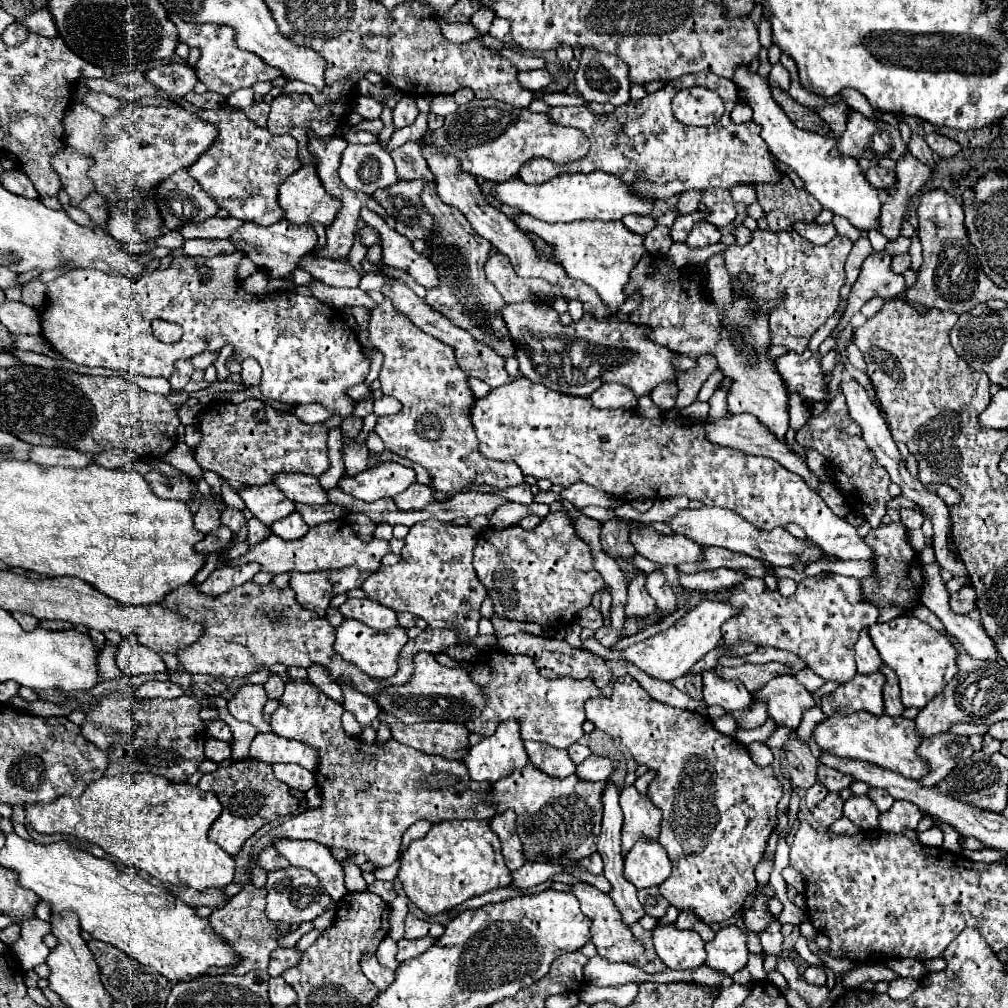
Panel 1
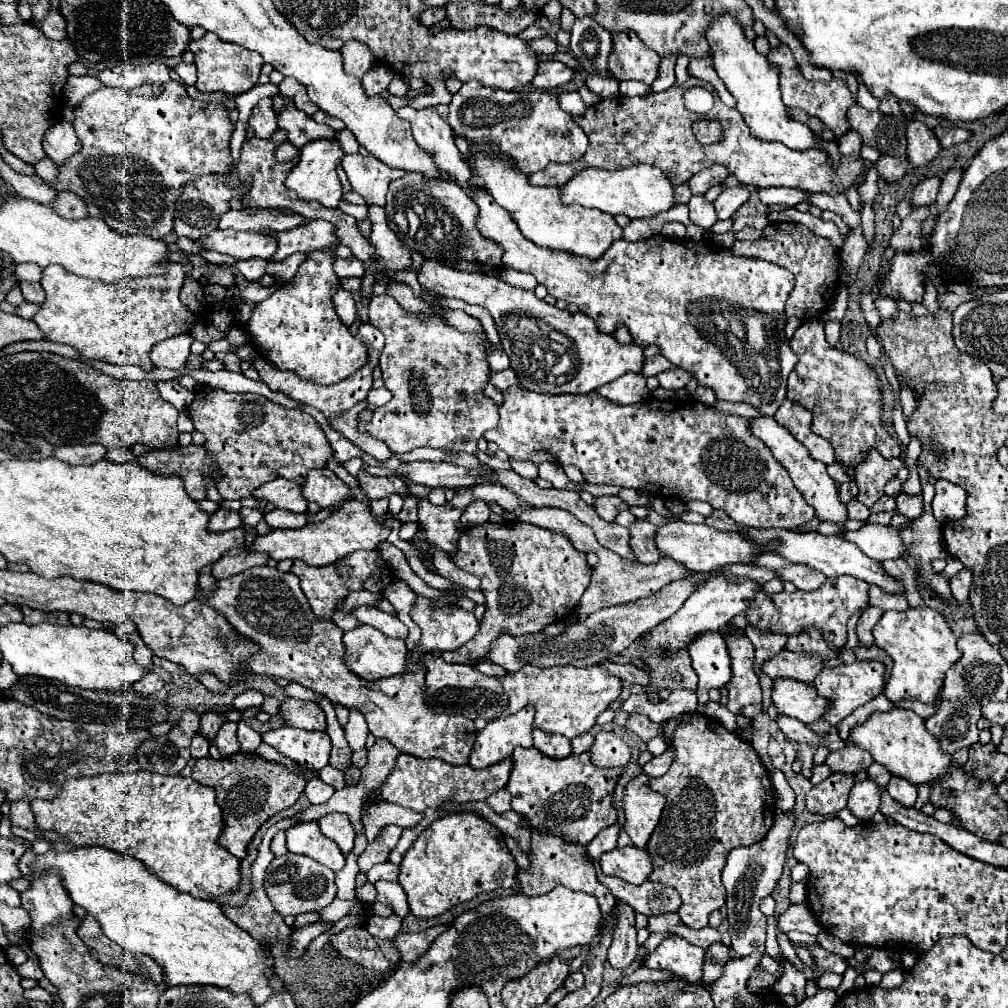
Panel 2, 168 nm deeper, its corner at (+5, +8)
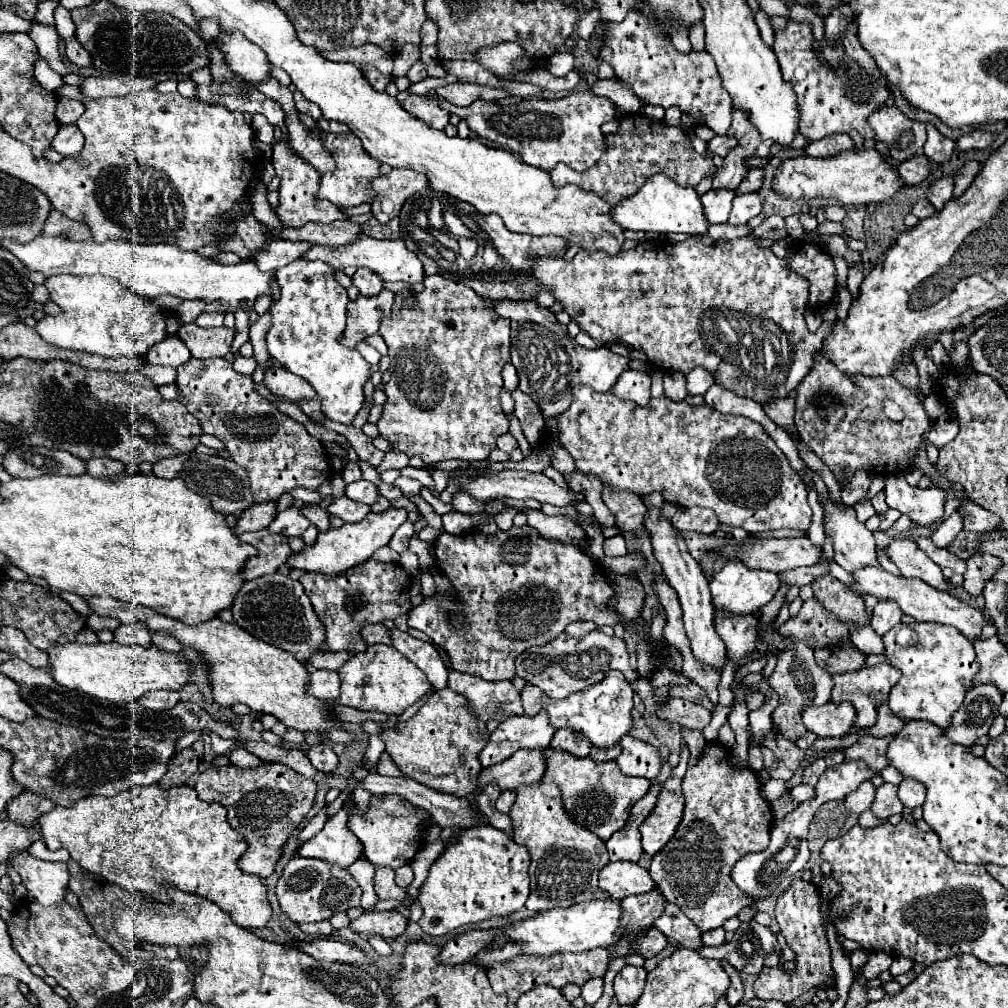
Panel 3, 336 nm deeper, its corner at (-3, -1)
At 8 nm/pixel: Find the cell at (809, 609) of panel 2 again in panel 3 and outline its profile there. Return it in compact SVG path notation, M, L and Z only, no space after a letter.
M868 625L868 627L860 627L858 631L852 633L852 643L866 655L872 653L884 653L884 643L882 637L878 637L878 633Z

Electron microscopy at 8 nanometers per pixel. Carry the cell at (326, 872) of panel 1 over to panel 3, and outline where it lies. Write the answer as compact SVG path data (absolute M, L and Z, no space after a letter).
M340 809L324 827L322 831L308 839L298 855L300 857L316 857L328 863L336 863L340 867L350 867L362 853L362 843L354 833L346 827L346 811Z

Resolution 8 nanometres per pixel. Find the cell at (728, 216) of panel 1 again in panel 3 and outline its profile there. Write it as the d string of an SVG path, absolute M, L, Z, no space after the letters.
M758 193L736 195L728 223L732 223L732 225L744 225L744 223L748 223L752 217L756 217L760 211L762 211L762 203L760 203Z

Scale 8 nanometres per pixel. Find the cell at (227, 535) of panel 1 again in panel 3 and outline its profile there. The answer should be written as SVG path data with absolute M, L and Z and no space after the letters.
M254 503L250 509L242 513L236 525L236 533L244 531L260 531L268 527L276 517L276 503Z

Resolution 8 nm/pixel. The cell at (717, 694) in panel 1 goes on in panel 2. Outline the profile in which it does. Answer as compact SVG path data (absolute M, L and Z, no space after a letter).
M708 632L698 636L690 648L692 668L698 674L698 708L696 712L704 714L704 707L709 701L708 693L712 688L722 690L732 678L730 654L720 632Z

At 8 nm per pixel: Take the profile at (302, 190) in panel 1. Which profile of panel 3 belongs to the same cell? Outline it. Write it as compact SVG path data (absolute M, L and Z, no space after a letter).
M326 135L324 137L324 145L326 149L332 153L334 161L336 161L336 171L334 173L326 173L320 179L320 191L318 191L318 199L328 199L334 205L362 205L362 203L370 203L374 199L374 191L370 187L372 179L380 177L380 163L376 159L372 159L366 149L362 147L362 143L358 143L358 139L354 135Z

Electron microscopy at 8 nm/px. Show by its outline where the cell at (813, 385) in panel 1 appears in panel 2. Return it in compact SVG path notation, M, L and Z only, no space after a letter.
M804 320L794 336L790 348L798 354L798 366L788 378L788 400L794 400L812 410L812 432L826 438L836 452L836 460L844 466L852 466L864 460L868 448L880 450L884 458L898 458L902 448L894 436L890 436L880 424L880 384L864 360L832 348L824 338L824 320Z

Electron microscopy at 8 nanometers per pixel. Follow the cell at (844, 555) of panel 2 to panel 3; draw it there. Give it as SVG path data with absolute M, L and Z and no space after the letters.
M876 567L858 569L854 579L856 579L856 583L850 585L850 589L854 593L858 593L862 597L866 593L870 593L870 595L874 595L878 599L892 599L892 601L896 601L900 605L900 609L906 615L912 615L916 621L930 621L930 623L950 625L950 627L958 629L970 641L980 639L982 629L990 623L990 619L984 615L984 611L970 607L968 603L952 597L950 593L938 591L938 589L930 587L928 583L922 583L920 579L906 579L906 577L900 577L900 575L892 575L892 573L884 571L884 569L876 569Z

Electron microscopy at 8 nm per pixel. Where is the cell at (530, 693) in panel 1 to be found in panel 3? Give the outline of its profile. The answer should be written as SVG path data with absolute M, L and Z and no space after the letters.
M610 671L610 675L602 679L602 683L596 683L594 687L572 693L566 699L548 699L548 695L542 693L538 687L526 685L522 691L522 705L526 715L536 715L540 709L548 709L550 723L556 729L562 729L562 727L574 729L576 733L586 735L592 741L592 745L598 745L598 747L616 745L618 739L622 739L622 735L626 735L634 727L632 687L624 675L618 675L618 671Z

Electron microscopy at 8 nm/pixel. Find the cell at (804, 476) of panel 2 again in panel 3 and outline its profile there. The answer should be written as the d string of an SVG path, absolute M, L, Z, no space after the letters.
M830 499L824 501L824 507L828 511L824 527L826 535L834 543L834 561L850 575L862 567L880 567L876 559L874 535L856 519L854 509L844 507L840 511Z

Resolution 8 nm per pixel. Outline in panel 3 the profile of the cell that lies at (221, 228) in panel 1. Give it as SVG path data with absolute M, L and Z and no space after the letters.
M338 221L330 225L322 223L306 223L300 229L284 227L282 231L272 231L268 229L272 237L278 239L288 239L288 241L308 241L312 245L344 245L344 243L354 243L358 235L362 235L362 227L350 221Z

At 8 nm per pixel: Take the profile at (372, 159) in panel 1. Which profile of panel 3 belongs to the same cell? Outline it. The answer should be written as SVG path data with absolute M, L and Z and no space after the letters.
M392 169L390 175L382 175L372 181L378 197L370 203L372 215L378 223L386 225L392 217L396 217L404 205L404 201L420 191L428 189L428 179L422 173L410 169Z

